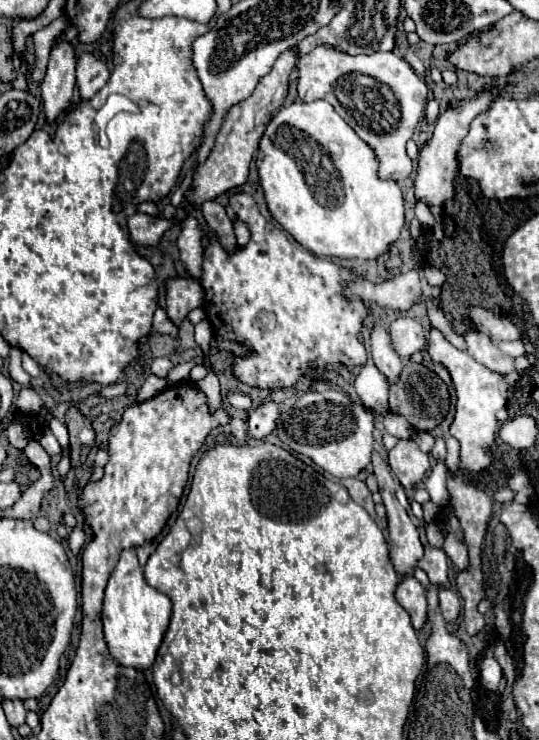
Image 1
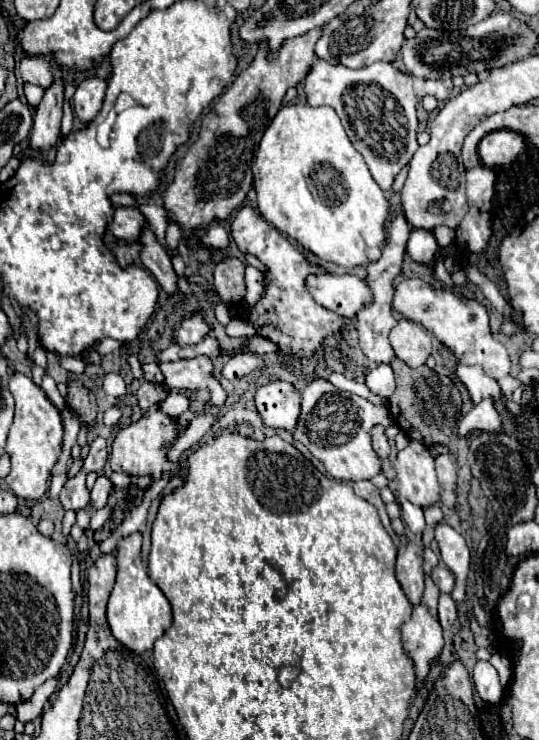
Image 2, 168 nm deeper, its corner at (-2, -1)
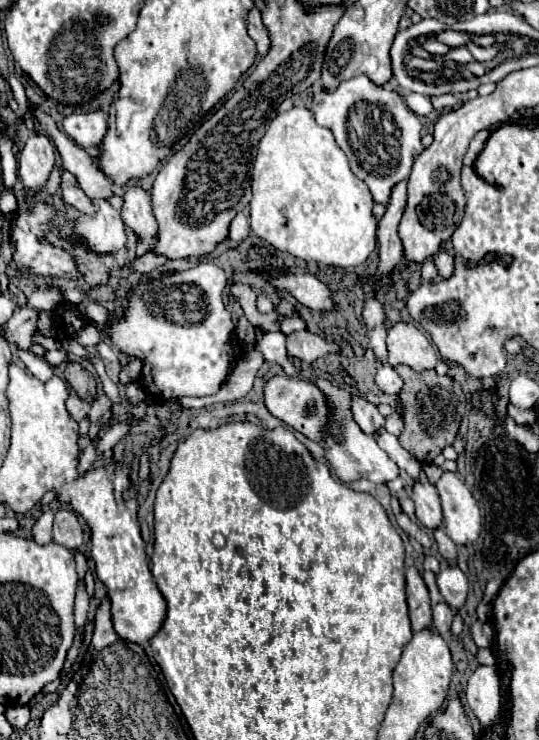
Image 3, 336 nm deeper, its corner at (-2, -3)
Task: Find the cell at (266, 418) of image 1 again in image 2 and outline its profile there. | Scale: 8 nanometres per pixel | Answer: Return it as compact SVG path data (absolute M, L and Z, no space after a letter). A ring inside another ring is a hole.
M271 380L257 390L255 404L267 426L285 430L293 430L297 426L301 394L293 384L285 380Z

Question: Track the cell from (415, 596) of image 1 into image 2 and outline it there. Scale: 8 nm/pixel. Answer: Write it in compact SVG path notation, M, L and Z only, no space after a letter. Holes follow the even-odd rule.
M423 604L413 606L411 620L403 624L401 640L403 640L405 654L409 656L409 660L413 664L413 670L417 676L417 686L421 686L431 670L431 662L441 654L441 650L445 646L441 626L427 612L427 606L423 606Z

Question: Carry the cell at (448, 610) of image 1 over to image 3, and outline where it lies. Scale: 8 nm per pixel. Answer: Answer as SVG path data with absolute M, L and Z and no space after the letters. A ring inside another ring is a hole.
M439 602L433 608L433 628L439 634L447 634L451 630L451 620L453 620L455 612L451 610L451 606L447 606L447 602Z

